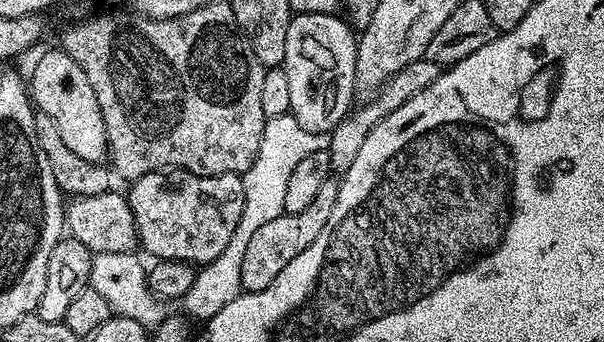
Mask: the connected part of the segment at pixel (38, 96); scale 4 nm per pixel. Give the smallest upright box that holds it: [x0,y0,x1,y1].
[27,49,109,163]

